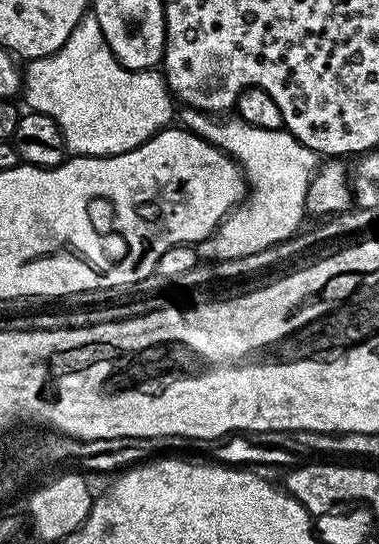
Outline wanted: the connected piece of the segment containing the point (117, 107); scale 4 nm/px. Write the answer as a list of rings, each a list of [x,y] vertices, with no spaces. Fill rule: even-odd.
[[[86,16],[79,20],[75,32],[71,32],[71,36],[67,36],[63,48],[59,48],[55,53],[48,54],[42,58],[28,59],[27,65],[23,70],[23,99],[24,98],[26,104],[29,105],[26,107],[28,107],[32,113],[51,116],[51,120],[55,120],[55,124],[59,124],[59,128],[63,132],[65,149],[70,155],[84,156],[86,158],[108,158],[110,154],[122,154],[128,150],[133,150],[137,146],[142,146],[147,139],[154,138],[160,130],[166,129],[166,127],[172,123],[169,121],[173,118],[173,106],[175,107],[175,99],[164,77],[162,77],[156,69],[128,70],[127,67],[119,64],[119,60],[113,55],[111,48],[107,44],[107,40],[103,36],[103,28],[99,28],[99,20],[92,16]]]

